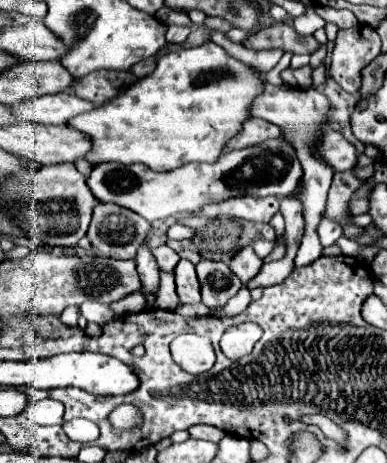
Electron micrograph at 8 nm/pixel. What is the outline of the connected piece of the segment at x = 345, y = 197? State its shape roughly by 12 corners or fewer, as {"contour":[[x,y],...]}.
{"contour":[[350,171],[334,173],[326,219],[342,225],[348,239],[362,227],[348,223],[348,201],[362,185]]}

